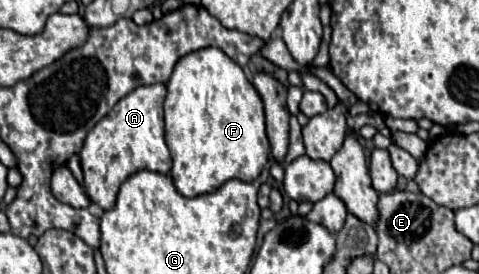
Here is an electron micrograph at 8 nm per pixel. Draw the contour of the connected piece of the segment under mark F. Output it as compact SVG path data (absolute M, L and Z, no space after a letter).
M206 47L188 53L176 63L172 77L166 83L166 91L164 136L174 161L170 175L180 195L196 197L216 191L228 179L254 181L260 175L270 155L270 143L264 131L264 105L258 91L246 79L242 67L236 61L232 61L218 47Z

